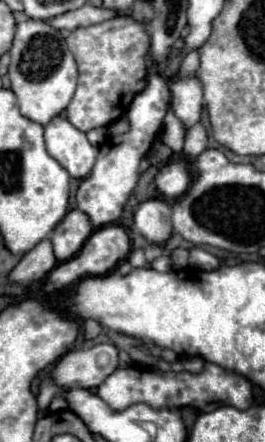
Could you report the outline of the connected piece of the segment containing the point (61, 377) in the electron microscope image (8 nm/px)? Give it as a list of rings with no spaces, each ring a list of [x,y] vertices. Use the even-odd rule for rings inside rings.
[[[102,342],[86,350],[72,350],[60,358],[54,366],[54,382],[64,388],[98,388],[114,370],[118,368],[118,348],[114,344]]]

